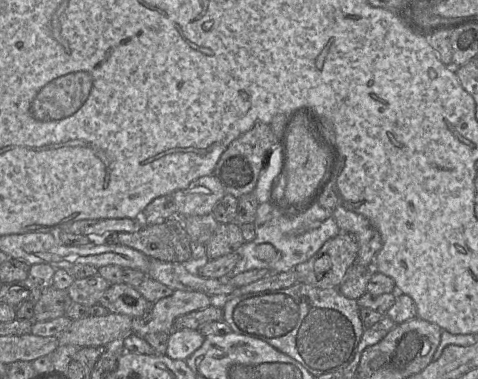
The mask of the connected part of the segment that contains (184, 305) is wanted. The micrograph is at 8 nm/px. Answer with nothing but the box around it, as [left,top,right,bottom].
[130,290,219,338]

